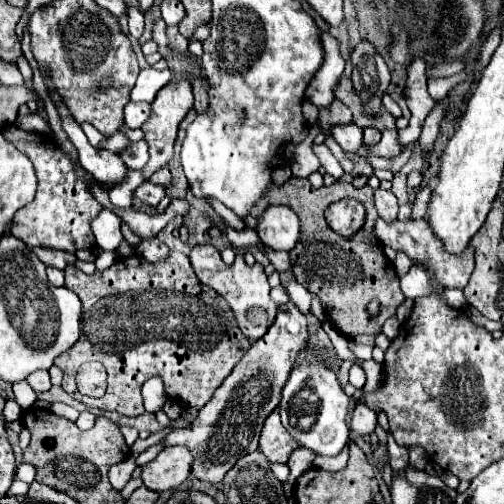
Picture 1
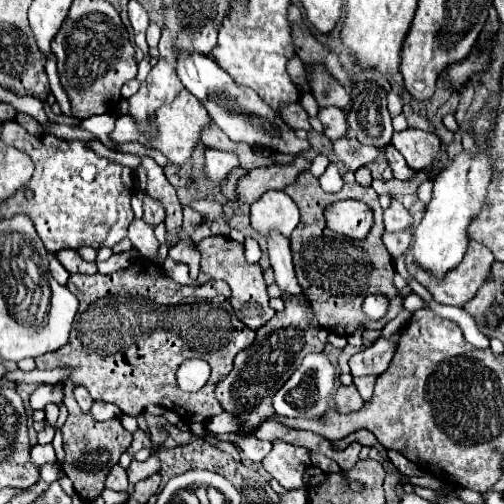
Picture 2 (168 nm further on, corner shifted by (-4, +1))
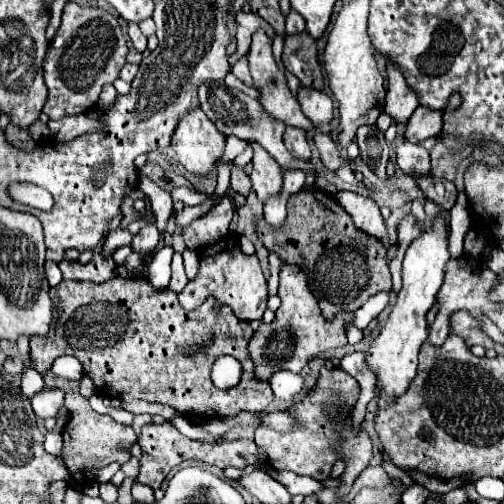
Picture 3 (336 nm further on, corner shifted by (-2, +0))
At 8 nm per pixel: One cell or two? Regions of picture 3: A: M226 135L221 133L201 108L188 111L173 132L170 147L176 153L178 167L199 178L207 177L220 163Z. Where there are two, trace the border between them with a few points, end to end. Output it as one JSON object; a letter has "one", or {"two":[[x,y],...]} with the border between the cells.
{"A":"one"}

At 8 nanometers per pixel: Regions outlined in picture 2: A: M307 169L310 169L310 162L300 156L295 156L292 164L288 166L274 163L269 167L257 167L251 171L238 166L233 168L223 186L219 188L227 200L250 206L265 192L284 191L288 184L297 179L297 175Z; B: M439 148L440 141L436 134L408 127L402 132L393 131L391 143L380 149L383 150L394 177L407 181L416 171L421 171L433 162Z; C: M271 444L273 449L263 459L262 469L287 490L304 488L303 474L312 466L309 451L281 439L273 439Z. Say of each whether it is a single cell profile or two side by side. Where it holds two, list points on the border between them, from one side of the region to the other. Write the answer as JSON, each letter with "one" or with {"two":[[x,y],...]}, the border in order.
{"A":{"two":[[248,172],[237,182],[238,201]]},"B":{"two":[[391,143],[406,163],[415,171]]},"C":"one"}

